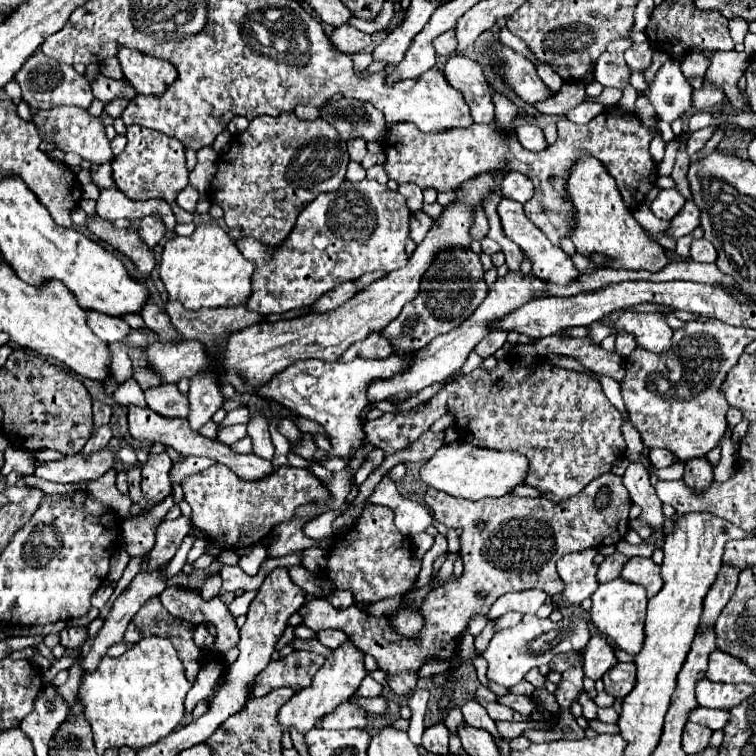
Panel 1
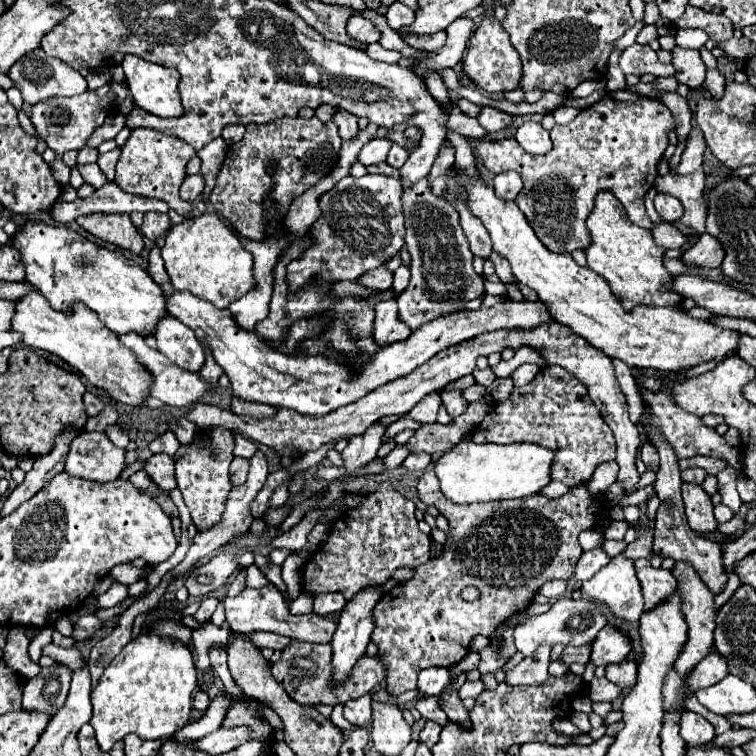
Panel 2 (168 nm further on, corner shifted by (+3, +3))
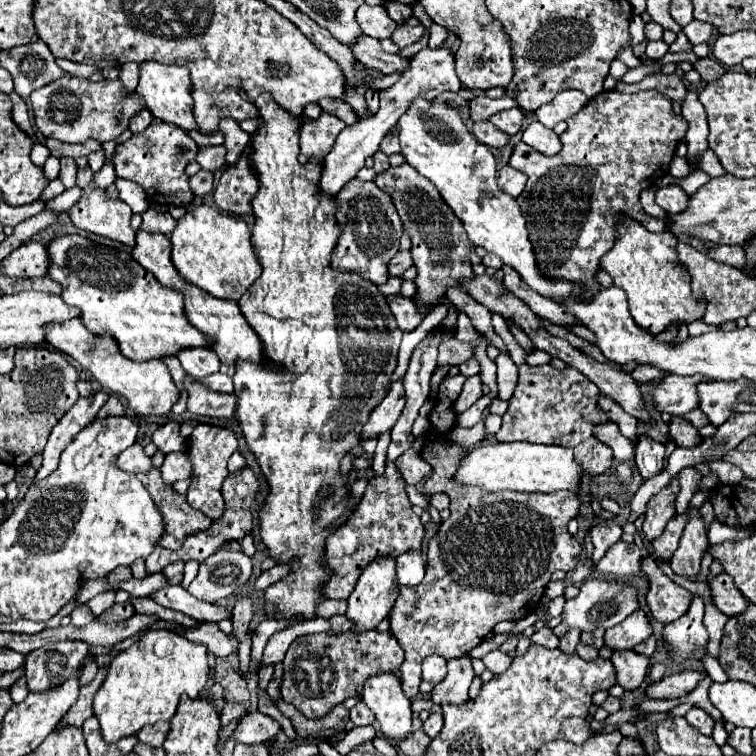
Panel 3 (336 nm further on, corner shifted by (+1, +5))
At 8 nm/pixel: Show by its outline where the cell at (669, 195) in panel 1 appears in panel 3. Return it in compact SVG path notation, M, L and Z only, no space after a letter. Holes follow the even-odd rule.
M680 186L660 188L656 194L656 204L668 214L680 214L680 210L688 208L688 194Z

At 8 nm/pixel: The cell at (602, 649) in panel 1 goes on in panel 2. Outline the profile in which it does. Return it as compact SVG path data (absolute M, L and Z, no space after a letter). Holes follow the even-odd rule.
M606 626L602 632L598 632L596 640L592 642L592 662L596 666L608 666L614 662L620 662L628 656L632 650L630 638L620 632L616 626Z

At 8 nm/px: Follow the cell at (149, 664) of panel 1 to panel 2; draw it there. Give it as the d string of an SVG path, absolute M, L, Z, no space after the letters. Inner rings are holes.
M138 634L112 660L92 690L94 712L90 724L96 730L98 746L108 752L130 732L144 740L170 738L190 718L196 674L192 650L184 642L172 636Z

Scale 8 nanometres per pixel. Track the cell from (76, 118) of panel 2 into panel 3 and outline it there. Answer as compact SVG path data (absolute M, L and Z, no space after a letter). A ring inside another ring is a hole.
M66 74L60 80L34 90L30 94L30 102L38 130L44 136L56 138L60 142L86 142L88 138L96 138L100 142L116 140L128 128L130 118L130 114L126 116L122 108L132 108L132 116L144 108L144 100L136 92L126 92L120 80L90 82L72 74Z

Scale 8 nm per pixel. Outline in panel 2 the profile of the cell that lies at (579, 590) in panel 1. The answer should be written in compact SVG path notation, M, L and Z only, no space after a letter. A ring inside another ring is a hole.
M602 546L584 552L584 554L580 556L576 568L574 568L574 578L576 578L578 582L588 580L590 576L594 576L594 572L598 572L600 568L604 568L604 566L608 564L608 560L610 560L610 558L608 558L606 552L602 550Z

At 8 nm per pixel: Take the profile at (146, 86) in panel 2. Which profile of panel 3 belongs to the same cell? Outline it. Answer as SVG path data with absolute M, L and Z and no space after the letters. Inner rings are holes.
M142 62L140 64L140 82L136 92L144 98L146 108L154 118L180 126L182 130L196 130L192 116L192 96L190 96L190 76L184 66L164 66L160 62Z

